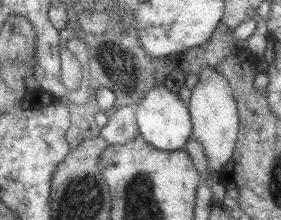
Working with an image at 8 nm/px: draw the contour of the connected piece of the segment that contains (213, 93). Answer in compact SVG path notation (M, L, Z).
M205 67L198 74L196 85L187 101L192 134L202 146L208 167L220 172L233 153L239 129L236 101L228 81L216 69Z

